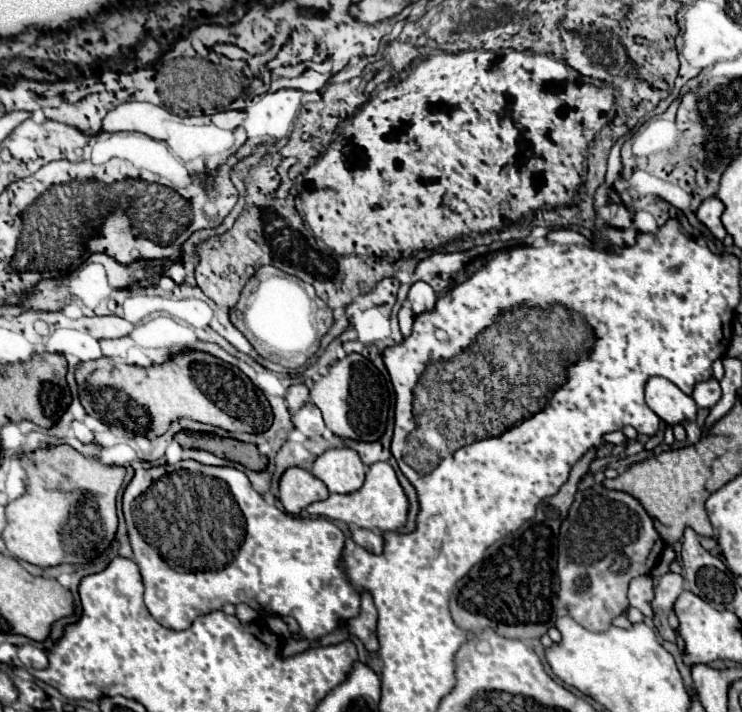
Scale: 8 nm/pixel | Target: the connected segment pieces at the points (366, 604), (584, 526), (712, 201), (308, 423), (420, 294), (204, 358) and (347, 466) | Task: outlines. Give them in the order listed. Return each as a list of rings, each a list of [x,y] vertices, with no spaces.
[[[362,593],[362,609],[360,609],[360,615],[350,619],[346,623],[346,629],[356,635],[366,651],[372,651],[376,653],[378,651],[378,639],[376,639],[376,621],[378,621],[378,613],[374,609],[374,601],[370,597],[370,593]]]
[[[600,483],[592,485],[586,491],[578,491],[568,517],[562,521],[558,535],[558,599],[566,605],[572,619],[578,621],[582,627],[590,631],[606,631],[610,629],[612,619],[626,613],[628,609],[628,583],[638,575],[648,575],[654,569],[662,549],[664,541],[654,529],[652,517],[646,513],[646,509],[640,505],[636,497],[624,491],[606,489]]]
[[[710,197],[710,199],[706,199],[706,201],[698,207],[698,213],[696,213],[696,215],[698,215],[698,221],[700,221],[700,223],[712,233],[712,237],[718,239],[718,241],[722,241],[722,239],[726,237],[726,229],[724,229],[722,221],[720,221],[722,211],[724,211],[722,201],[716,199],[716,197]]]
[[[306,403],[302,409],[298,409],[294,415],[292,415],[292,423],[298,431],[302,431],[306,437],[316,437],[316,435],[322,435],[322,431],[326,429],[324,427],[324,421],[322,421],[322,413],[320,409],[314,405],[314,403]]]
[[[414,283],[408,291],[408,301],[410,301],[410,307],[414,311],[414,315],[420,315],[420,313],[426,313],[430,309],[434,309],[436,305],[436,293],[434,289],[428,285],[428,283]]]
[[[186,351],[176,357],[172,357],[164,365],[152,365],[150,369],[136,367],[136,365],[124,365],[116,363],[108,357],[100,357],[96,361],[88,361],[78,365],[76,369],[76,381],[80,387],[80,401],[88,415],[102,419],[110,425],[120,425],[126,431],[134,435],[144,435],[148,439],[160,437],[168,431],[170,423],[176,419],[192,419],[200,423],[208,423],[214,427],[220,427],[224,431],[240,431],[240,433],[264,433],[270,429],[274,415],[270,409],[268,399],[264,393],[254,387],[254,383],[238,369],[232,367],[212,355],[200,353],[200,351]]]
[[[328,449],[322,453],[312,469],[314,477],[318,477],[330,493],[348,495],[358,491],[364,485],[366,467],[360,461],[358,453],[354,449]]]

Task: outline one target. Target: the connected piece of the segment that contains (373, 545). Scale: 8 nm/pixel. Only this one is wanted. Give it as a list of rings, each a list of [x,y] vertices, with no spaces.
[[[352,527],[352,539],[354,543],[358,543],[360,547],[364,547],[366,551],[380,555],[382,547],[384,547],[384,539],[378,531],[370,531],[370,529],[360,529],[360,527]]]

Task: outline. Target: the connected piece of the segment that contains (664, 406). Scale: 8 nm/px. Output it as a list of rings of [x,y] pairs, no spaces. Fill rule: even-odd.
[[[650,377],[644,393],[646,405],[666,423],[678,425],[696,419],[696,403],[664,377]]]

